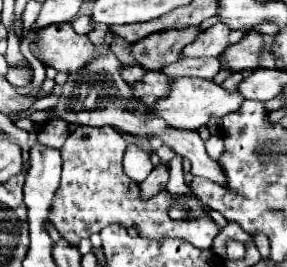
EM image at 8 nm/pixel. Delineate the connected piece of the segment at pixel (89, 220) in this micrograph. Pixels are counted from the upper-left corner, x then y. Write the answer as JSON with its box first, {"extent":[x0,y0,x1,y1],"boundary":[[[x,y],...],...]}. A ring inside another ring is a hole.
{"extent":[52,127,220,249],"boundary":[[[76,127],[76,131],[70,133],[68,141],[60,149],[62,181],[52,201],[52,225],[58,229],[60,237],[70,244],[78,245],[80,239],[90,237],[92,233],[100,233],[102,227],[120,223],[126,229],[136,227],[141,237],[156,240],[180,237],[198,249],[210,249],[214,237],[220,233],[220,227],[210,217],[202,217],[208,213],[200,207],[200,203],[192,197],[170,195],[168,191],[158,193],[150,201],[142,201],[138,185],[122,171],[124,149],[124,135],[112,127]],[[174,199],[188,203],[188,219],[172,221],[168,217],[168,207]]]}

